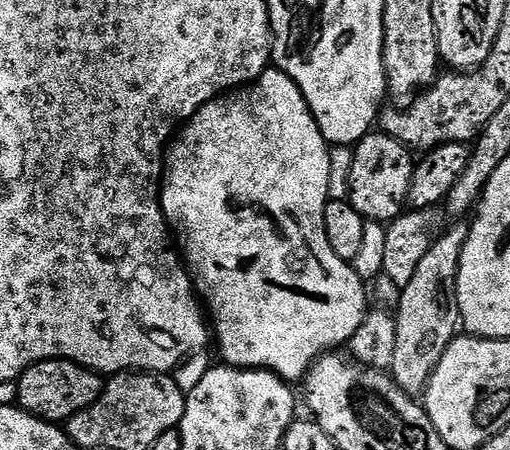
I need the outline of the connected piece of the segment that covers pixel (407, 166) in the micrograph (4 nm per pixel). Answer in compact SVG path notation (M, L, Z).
M373 131L352 149L350 191L347 201L365 221L391 223L405 212L413 168L413 150L383 131Z

